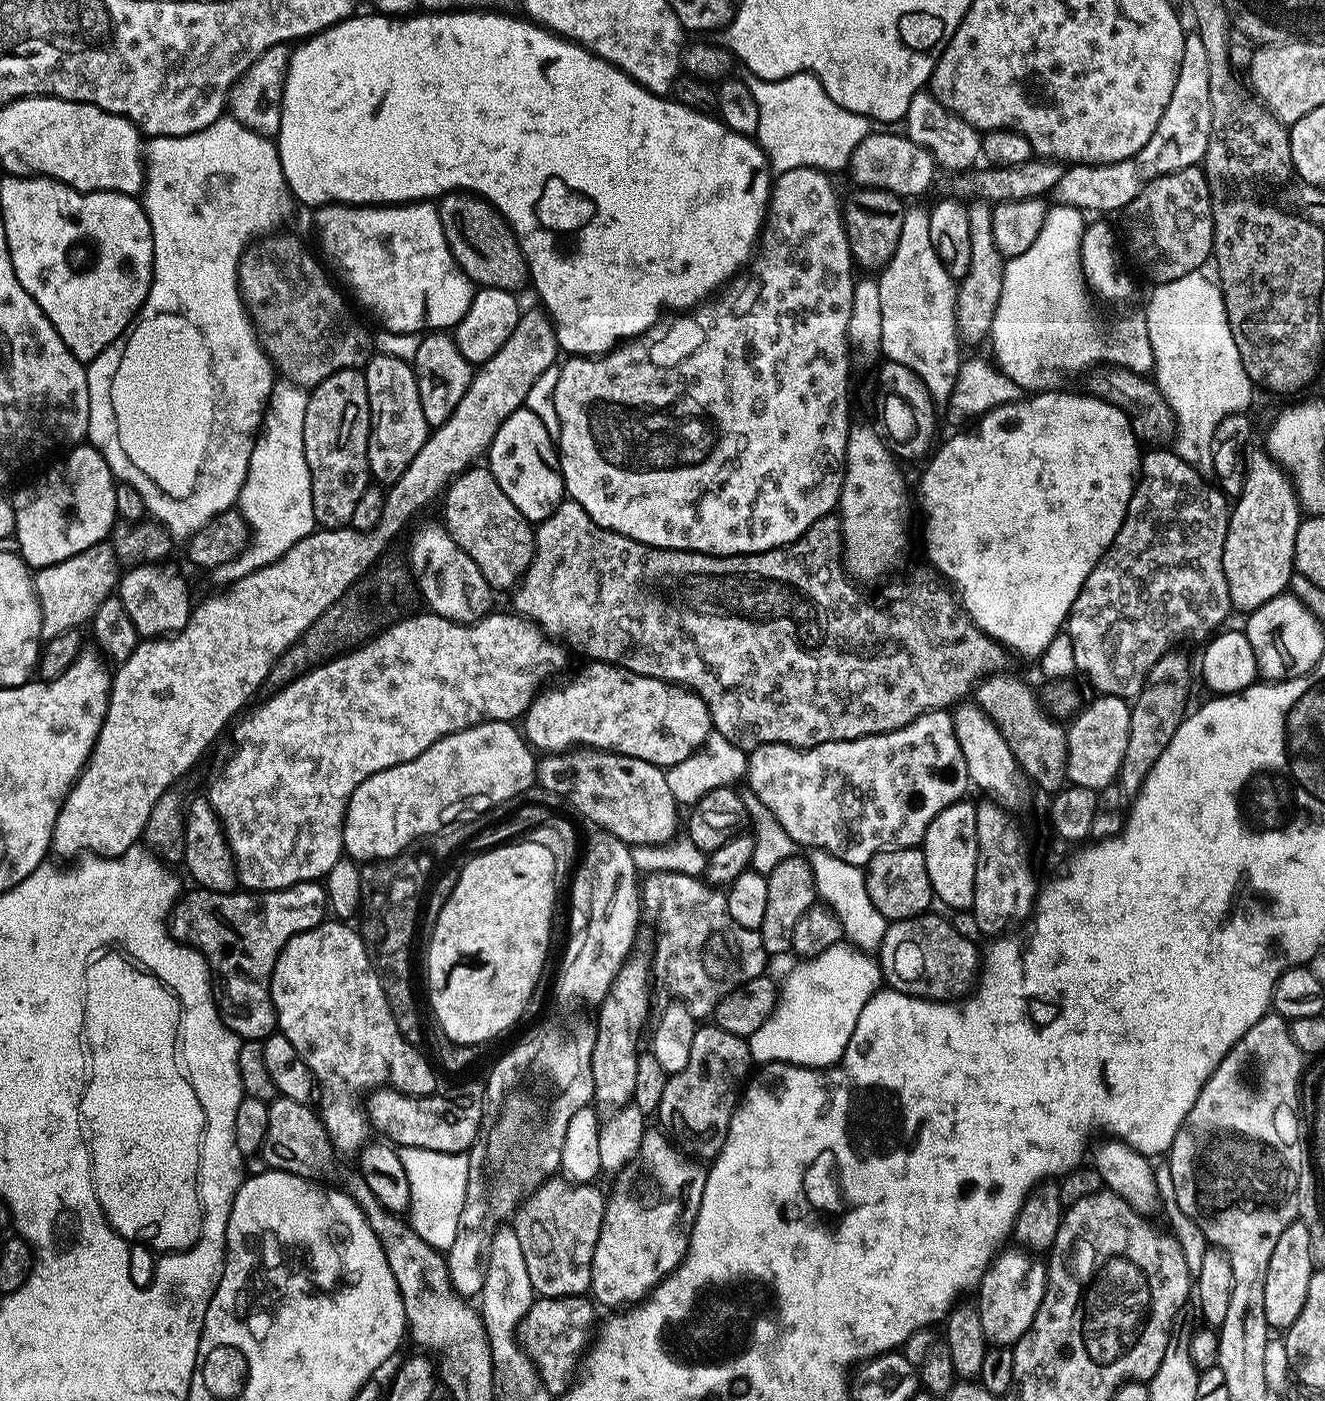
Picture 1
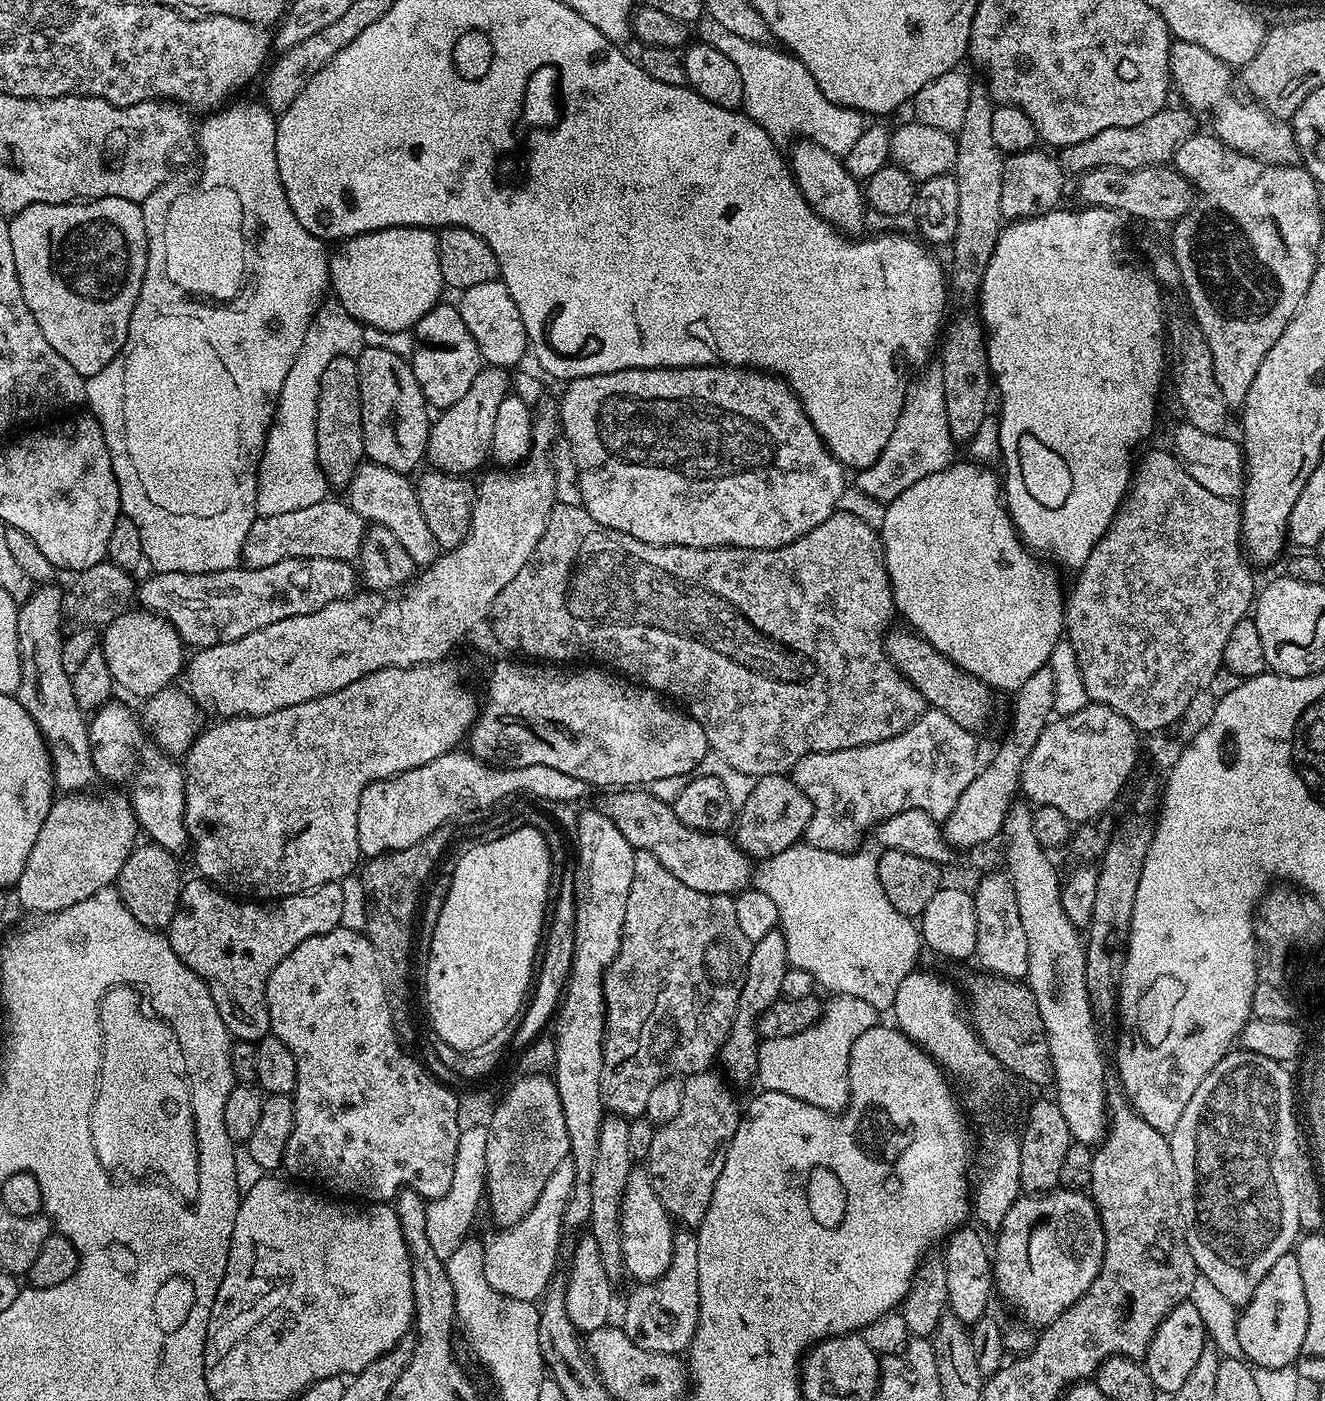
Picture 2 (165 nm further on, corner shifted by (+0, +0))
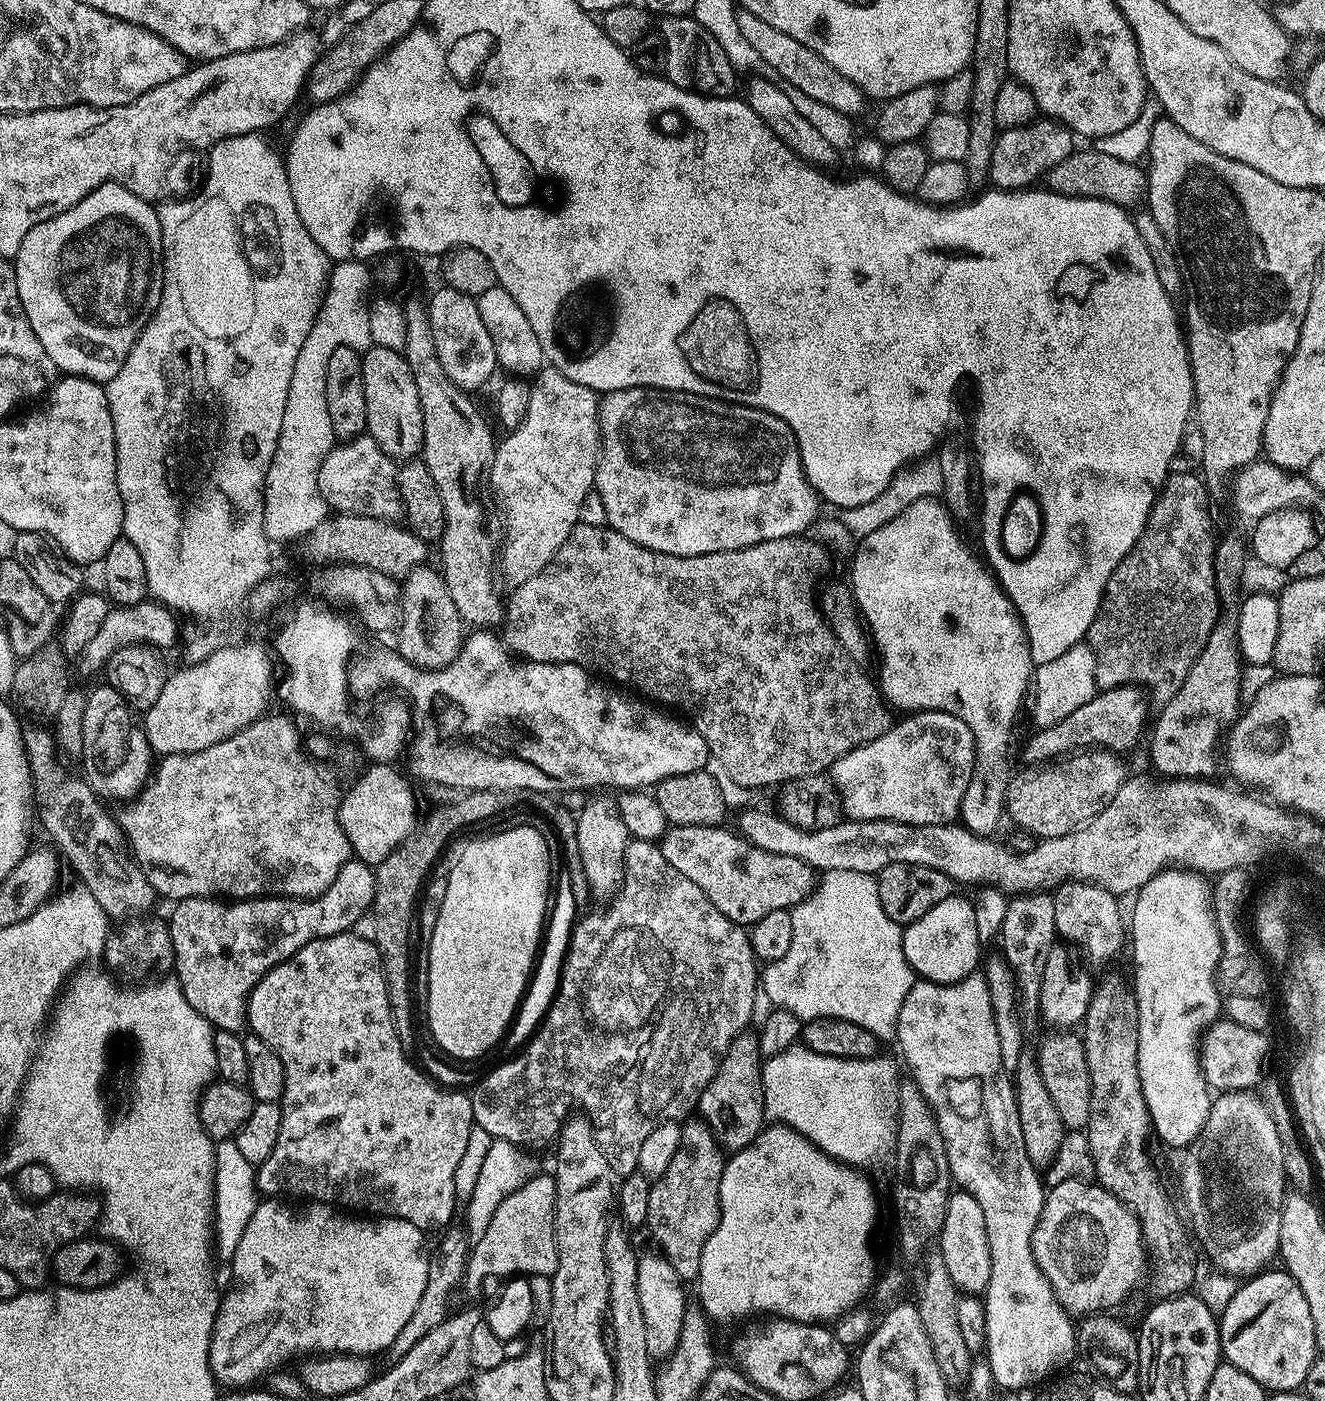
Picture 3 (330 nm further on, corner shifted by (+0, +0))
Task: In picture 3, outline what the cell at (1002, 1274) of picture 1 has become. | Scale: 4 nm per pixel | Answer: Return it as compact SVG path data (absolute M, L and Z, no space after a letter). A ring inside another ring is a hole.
M1071 1180L1047 1189L1044 1209L1032 1235L1032 1249L1069 1314L1116 1310L1144 1276L1146 1241L1139 1217L1096 1182Z

